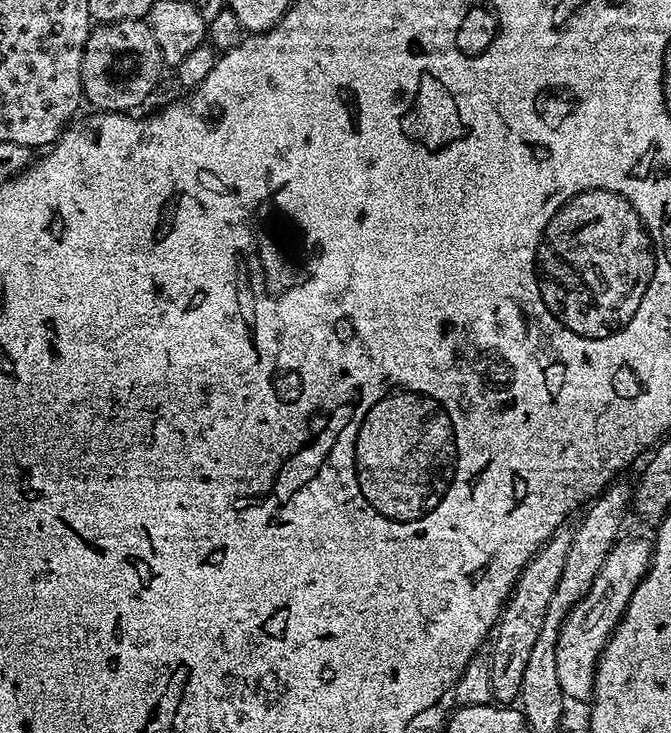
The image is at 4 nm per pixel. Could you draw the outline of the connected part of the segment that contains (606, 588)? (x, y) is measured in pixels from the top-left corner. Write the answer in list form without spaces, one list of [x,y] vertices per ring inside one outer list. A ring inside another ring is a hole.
[[[626,536],[618,539],[609,550],[589,592],[570,610],[558,634],[558,681],[569,701],[592,700],[596,663],[600,661],[612,632],[620,624],[634,590],[644,581],[648,567],[652,565],[653,541],[644,536]]]

